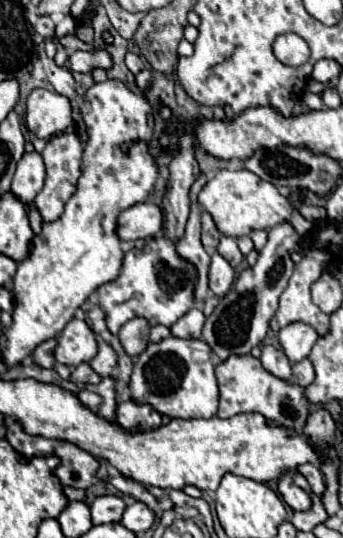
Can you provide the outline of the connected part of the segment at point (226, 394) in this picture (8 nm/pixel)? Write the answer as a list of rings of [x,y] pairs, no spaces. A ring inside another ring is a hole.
[[[230,357],[224,361],[224,365],[216,365],[216,379],[220,389],[220,405],[218,405],[218,417],[228,419],[238,413],[262,413],[272,421],[274,425],[286,425],[296,431],[304,429],[304,421],[310,413],[310,403],[304,395],[304,389],[300,389],[294,383],[280,381],[278,377],[272,377],[262,365],[260,359],[248,357]]]

